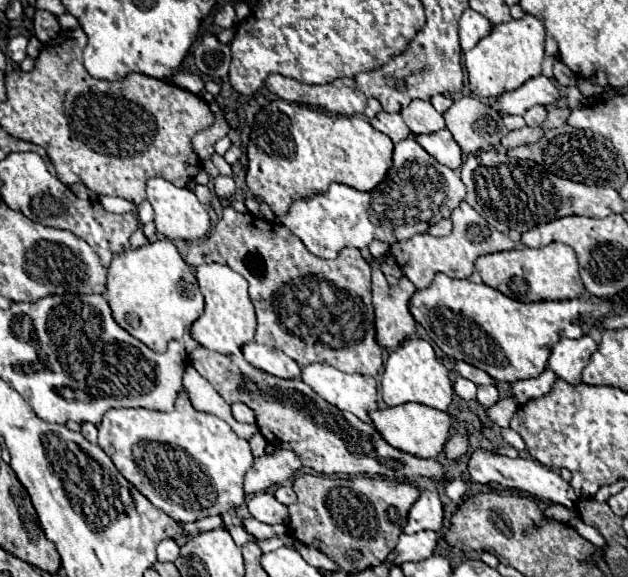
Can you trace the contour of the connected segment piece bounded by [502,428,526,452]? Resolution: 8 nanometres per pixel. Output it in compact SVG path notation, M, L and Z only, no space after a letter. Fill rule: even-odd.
M506 428L506 430L502 430L502 436L504 436L504 440L512 446L512 448L516 448L518 452L524 452L526 450L526 446L524 446L524 440L520 438L520 434L518 432L514 432L512 428Z

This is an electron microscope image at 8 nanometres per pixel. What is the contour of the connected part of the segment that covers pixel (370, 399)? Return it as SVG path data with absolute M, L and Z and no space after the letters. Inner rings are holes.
M308 364L302 370L302 380L312 386L312 390L316 390L316 394L320 394L326 402L330 402L332 406L336 406L338 410L348 410L354 416L358 416L362 422L372 422L368 418L368 412L378 410L376 398L378 398L378 382L374 376L362 376L362 374L346 374L340 372L328 364Z

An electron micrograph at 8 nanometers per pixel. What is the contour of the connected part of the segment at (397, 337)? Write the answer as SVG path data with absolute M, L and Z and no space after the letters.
M372 264L372 302L374 302L374 314L376 314L376 340L384 348L398 348L408 336L416 332L416 320L410 314L410 298L416 292L416 286L406 278L400 276L398 284L392 286L386 282L384 274L380 272L378 264Z

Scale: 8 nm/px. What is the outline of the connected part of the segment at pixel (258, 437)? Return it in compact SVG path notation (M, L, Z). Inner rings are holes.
M256 432L256 434L250 438L250 446L252 446L252 454L254 454L254 456L264 456L268 442L266 442L266 438L264 438L260 432Z

